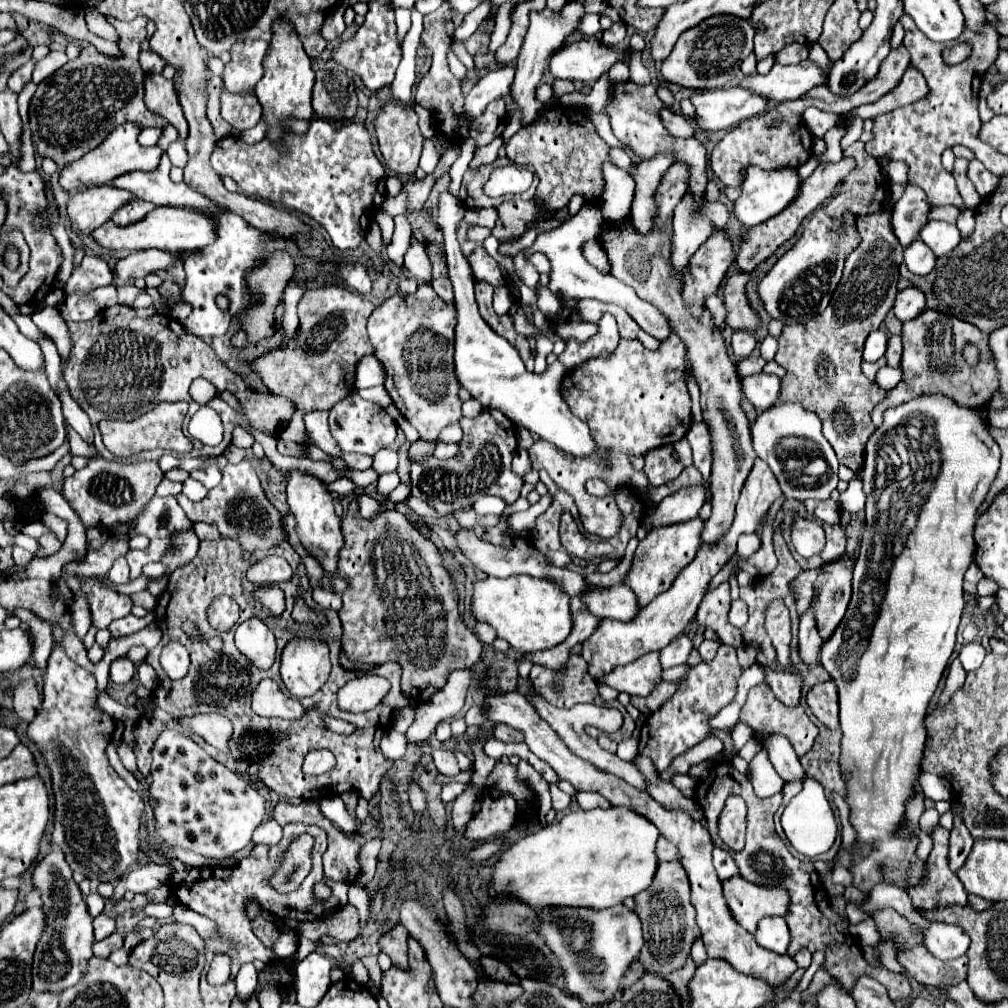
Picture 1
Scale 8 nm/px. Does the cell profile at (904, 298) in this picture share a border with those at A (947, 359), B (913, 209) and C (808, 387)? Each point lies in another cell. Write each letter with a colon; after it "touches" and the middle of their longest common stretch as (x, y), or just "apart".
A: touches (914, 317)
B: apart
C: touches (893, 302)

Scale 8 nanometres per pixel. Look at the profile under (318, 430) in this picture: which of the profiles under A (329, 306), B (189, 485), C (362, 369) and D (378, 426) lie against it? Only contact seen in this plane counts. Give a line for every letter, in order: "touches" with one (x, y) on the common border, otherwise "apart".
A: touches (315, 410)
B: apart
C: apart
D: touches (330, 432)

